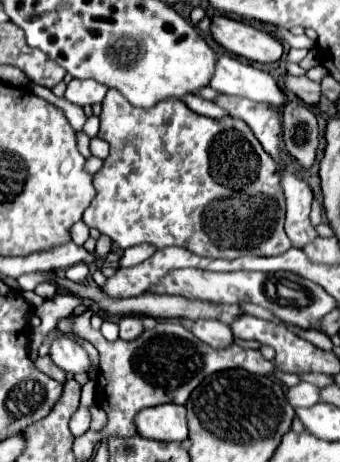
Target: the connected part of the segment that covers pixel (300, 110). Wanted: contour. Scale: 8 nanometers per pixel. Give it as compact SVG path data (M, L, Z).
M290 102L282 110L284 124L284 146L300 162L310 168L318 148L318 122L316 116L300 102Z

